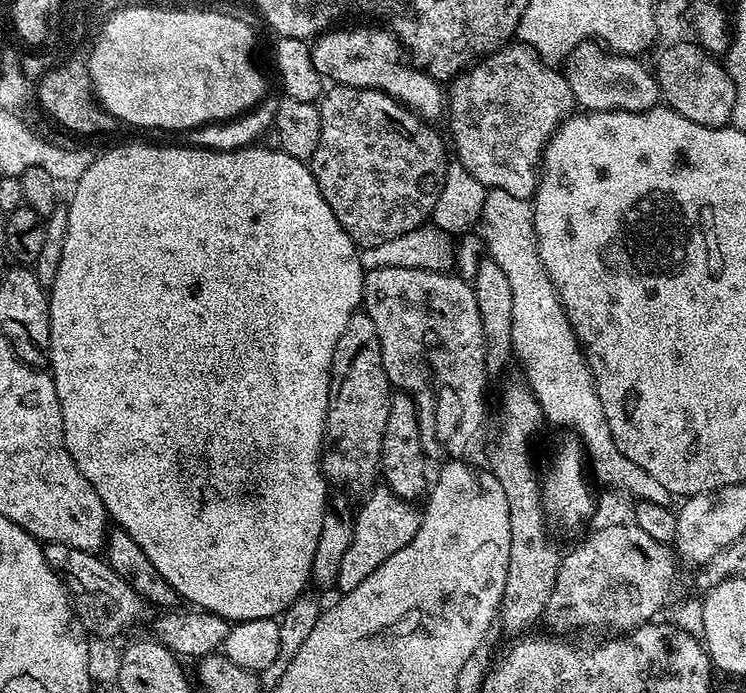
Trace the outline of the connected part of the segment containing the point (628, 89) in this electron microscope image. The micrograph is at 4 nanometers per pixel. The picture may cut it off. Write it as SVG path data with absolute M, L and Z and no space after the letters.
M584 41L574 48L564 62L564 73L573 101L585 111L644 112L655 107L661 99L660 85L653 71L632 56L610 53L597 41Z

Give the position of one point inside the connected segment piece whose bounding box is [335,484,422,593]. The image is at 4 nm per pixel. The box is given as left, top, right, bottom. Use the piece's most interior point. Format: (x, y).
(385, 523)

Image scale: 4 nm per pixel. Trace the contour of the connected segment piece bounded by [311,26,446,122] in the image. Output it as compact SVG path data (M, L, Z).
M337 27L315 37L311 45L312 61L320 75L346 86L376 88L379 92L399 100L422 120L436 122L439 116L441 119L446 112L446 92L441 81L409 63L403 54L400 41L387 27L372 27L376 28Z

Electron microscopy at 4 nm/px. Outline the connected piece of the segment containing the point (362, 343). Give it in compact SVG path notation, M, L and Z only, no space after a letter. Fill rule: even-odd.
M357 310L350 322L346 322L346 330L342 330L342 338L338 338L338 346L334 346L332 355L332 385L328 395L328 417L324 423L322 467L325 477L333 485L341 484L352 492L373 487L378 476L382 433L386 431L393 391L382 366L378 330L374 330L374 322L367 312Z

